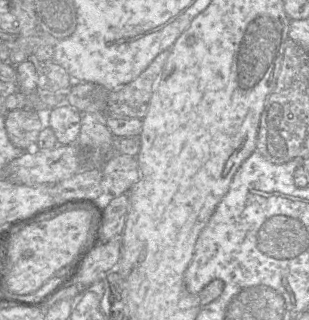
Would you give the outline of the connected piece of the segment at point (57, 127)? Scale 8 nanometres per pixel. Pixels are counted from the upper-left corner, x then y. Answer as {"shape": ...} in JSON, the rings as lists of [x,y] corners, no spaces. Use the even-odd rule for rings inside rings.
{"shape":[[[62,103],[49,113],[48,126],[54,131],[59,145],[77,142],[81,128],[81,113]]]}

